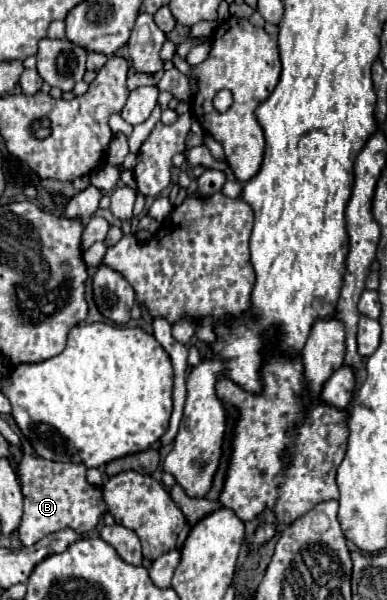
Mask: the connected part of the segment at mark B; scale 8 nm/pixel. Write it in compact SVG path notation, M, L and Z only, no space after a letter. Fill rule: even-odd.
M22 456L16 472L24 494L24 514L16 534L24 546L32 546L46 534L58 532L62 528L72 528L86 534L94 530L100 518L108 512L102 490L88 484L84 464L62 464L38 456Z

